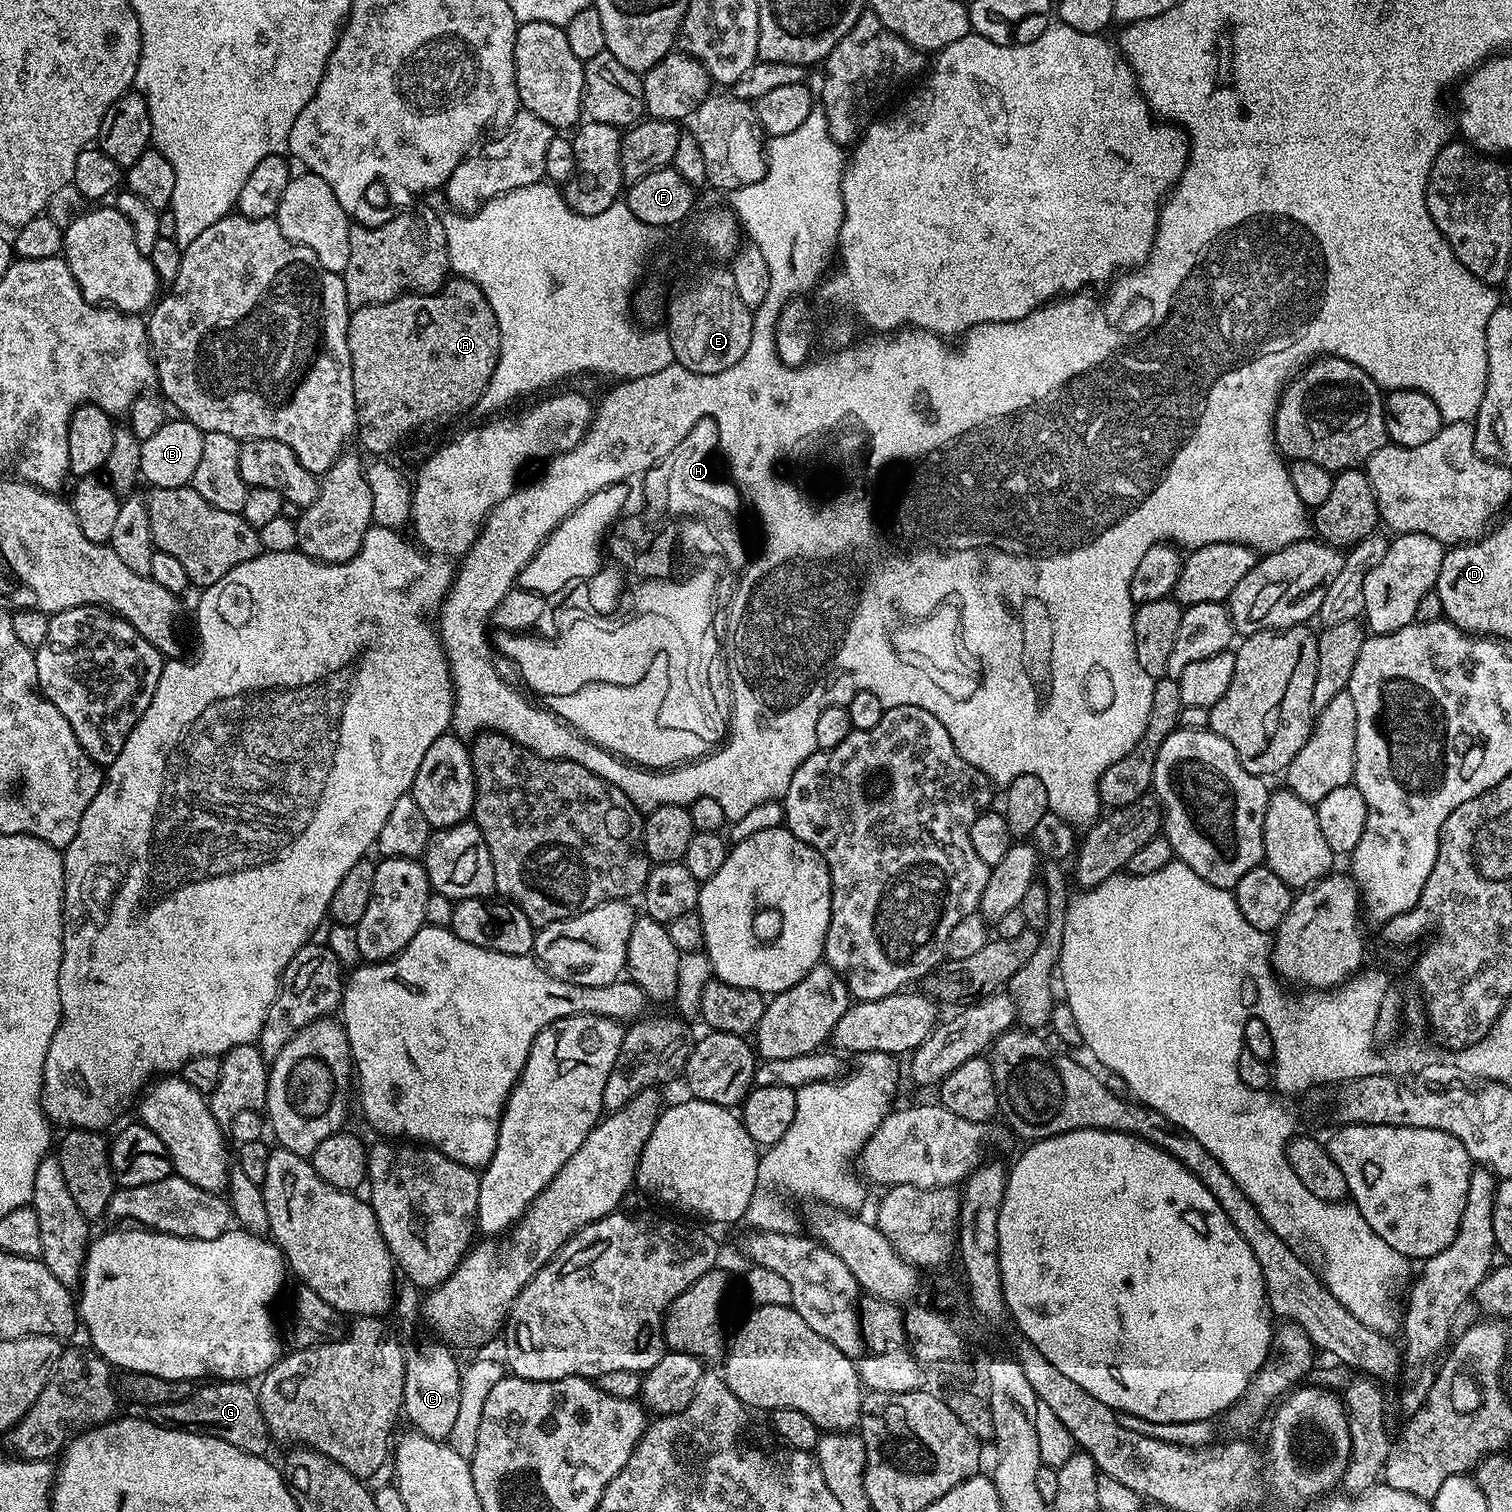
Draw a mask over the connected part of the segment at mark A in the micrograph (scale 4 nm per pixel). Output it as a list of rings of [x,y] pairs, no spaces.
[[[452,278],[438,292],[399,296],[390,302],[355,309],[348,317],[348,345],[350,346],[350,362],[354,378],[358,440],[364,443],[366,451],[373,452],[376,456],[384,456],[387,452],[394,451],[415,428],[420,428],[423,424],[432,424],[435,420],[448,420],[451,416],[460,416],[463,412],[468,412],[472,407],[480,404],[482,394],[486,390],[486,386],[494,374],[494,366],[498,362],[498,350],[500,349],[498,318],[494,318],[494,310],[490,310],[490,302],[486,302],[486,294],[482,294],[482,290],[478,286],[474,286],[474,282]]]

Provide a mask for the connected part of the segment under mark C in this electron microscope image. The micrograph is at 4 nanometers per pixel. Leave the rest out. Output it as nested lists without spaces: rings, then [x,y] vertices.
[[[443,1342],[424,1344],[420,1352],[409,1351],[404,1362],[404,1407],[405,1417],[412,1419],[411,1427],[421,1432],[426,1438],[447,1441],[450,1430],[454,1430],[454,1421],[458,1415],[458,1398],[460,1397],[461,1365],[456,1365],[456,1360],[451,1356],[449,1345]]]

